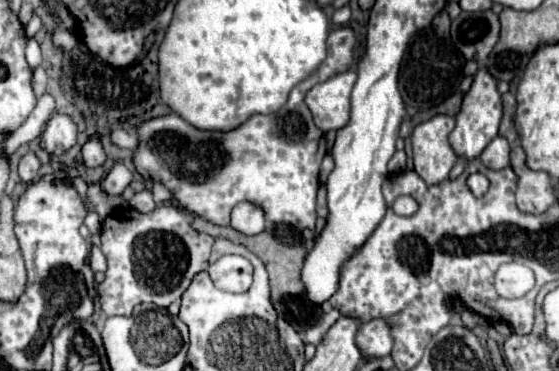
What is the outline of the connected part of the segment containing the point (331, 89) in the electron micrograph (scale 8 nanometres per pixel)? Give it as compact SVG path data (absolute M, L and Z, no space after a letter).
M351 69L327 79L325 83L315 85L307 93L305 103L311 109L315 125L321 131L341 129L347 125L351 89L355 81L357 81L357 73Z

